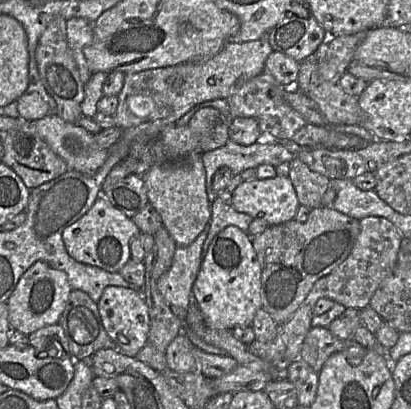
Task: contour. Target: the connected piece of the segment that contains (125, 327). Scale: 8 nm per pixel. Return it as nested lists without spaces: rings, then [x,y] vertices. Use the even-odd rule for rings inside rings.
[[[119,286],[106,287],[97,302],[104,329],[115,343],[116,350],[126,356],[135,357],[146,345],[150,332],[150,317],[144,293]]]

